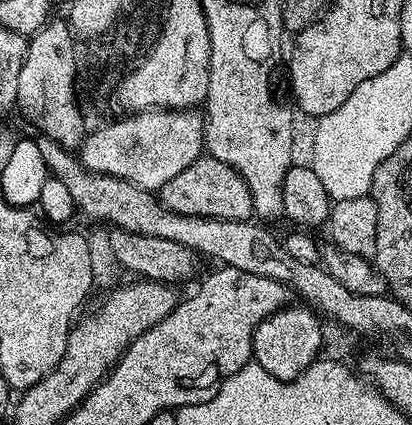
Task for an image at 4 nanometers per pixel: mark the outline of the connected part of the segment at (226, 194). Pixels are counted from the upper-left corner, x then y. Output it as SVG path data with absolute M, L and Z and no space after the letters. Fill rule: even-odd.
M200 157L189 169L181 169L173 181L157 192L157 198L173 214L238 220L250 220L253 215L251 194L245 181L232 167L210 157Z

